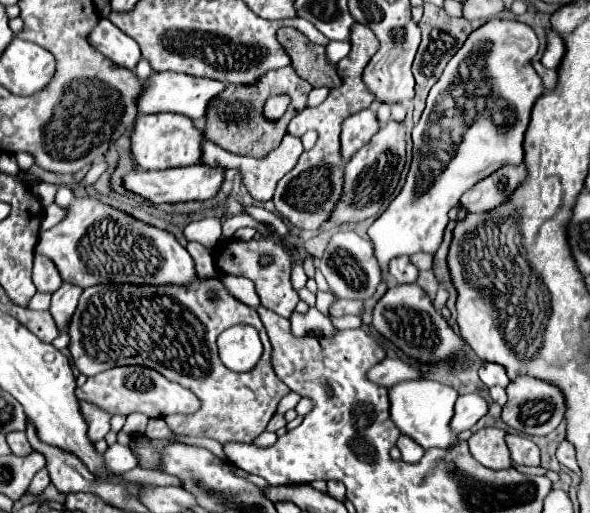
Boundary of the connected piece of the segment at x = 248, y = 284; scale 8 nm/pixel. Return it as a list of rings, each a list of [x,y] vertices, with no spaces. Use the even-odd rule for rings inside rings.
[[[223,274],[221,280],[225,282],[225,286],[229,288],[231,294],[237,294],[239,300],[251,308],[259,308],[259,296],[255,292],[255,286],[249,278],[243,276],[233,276],[233,274]]]

